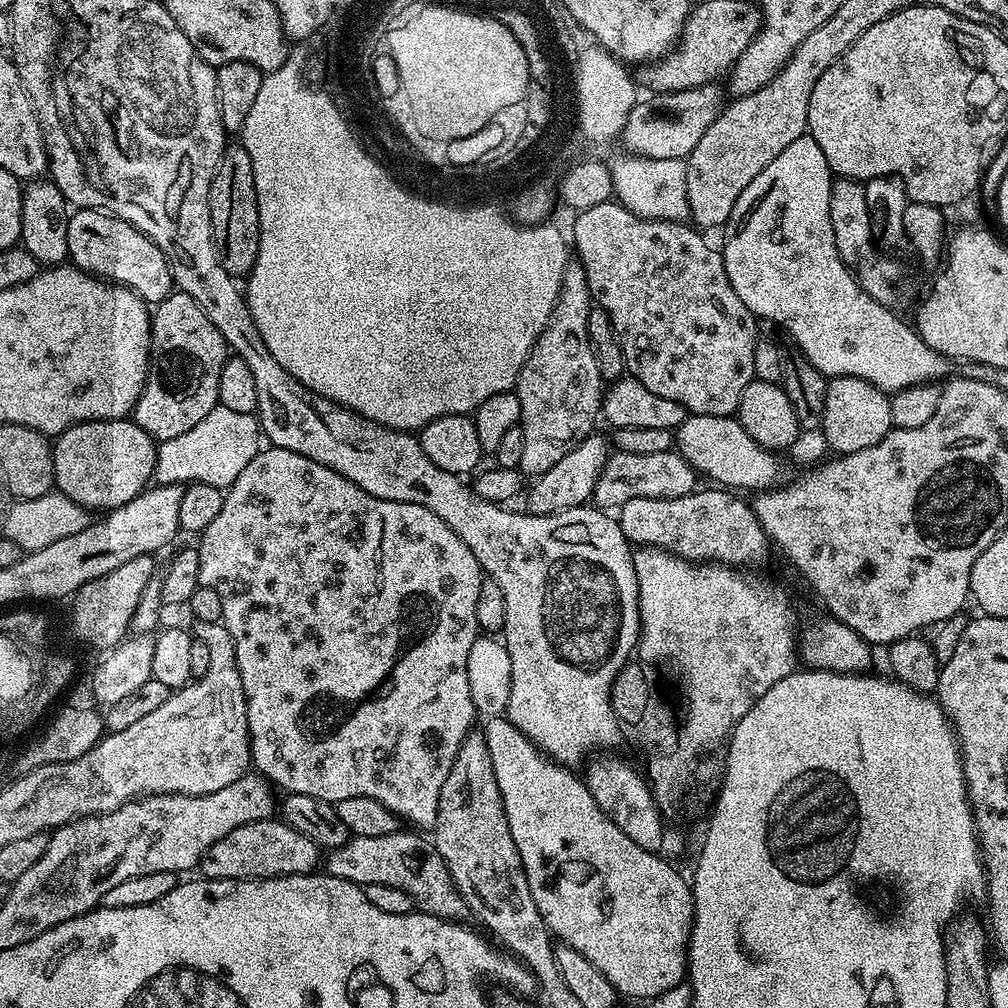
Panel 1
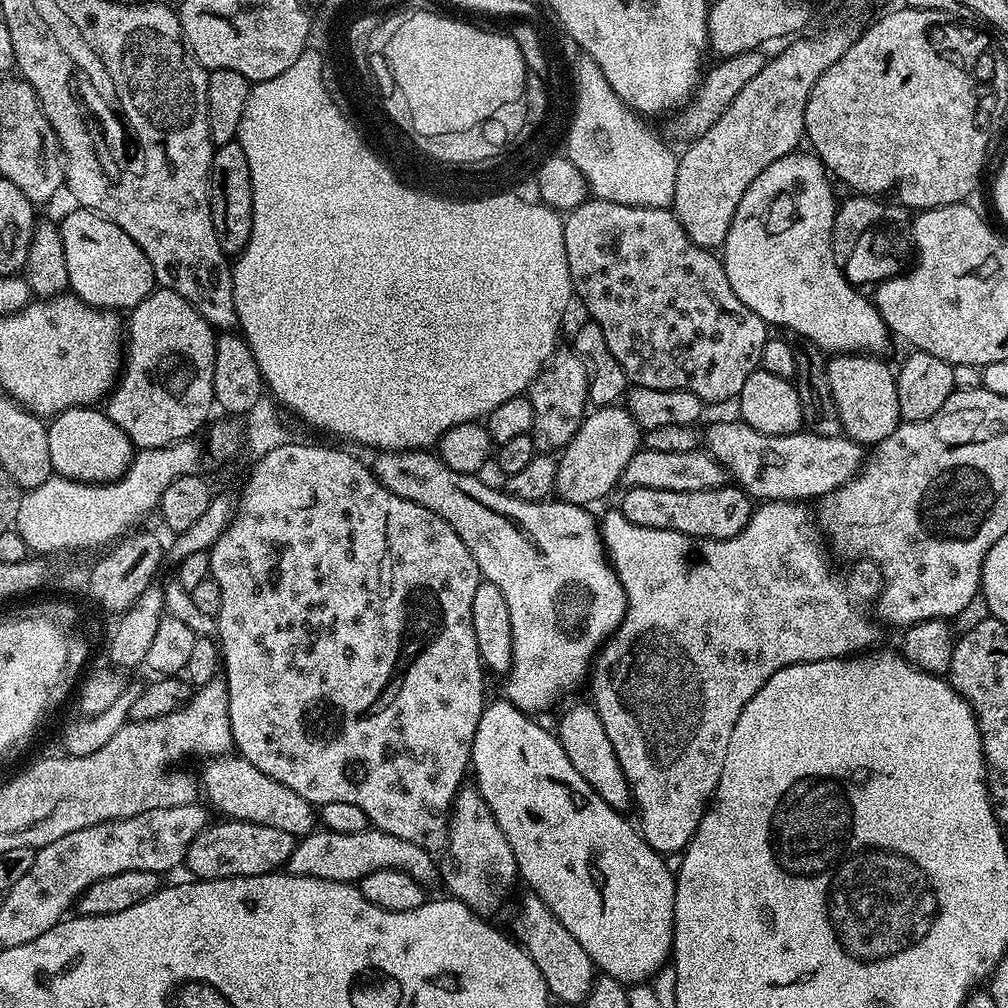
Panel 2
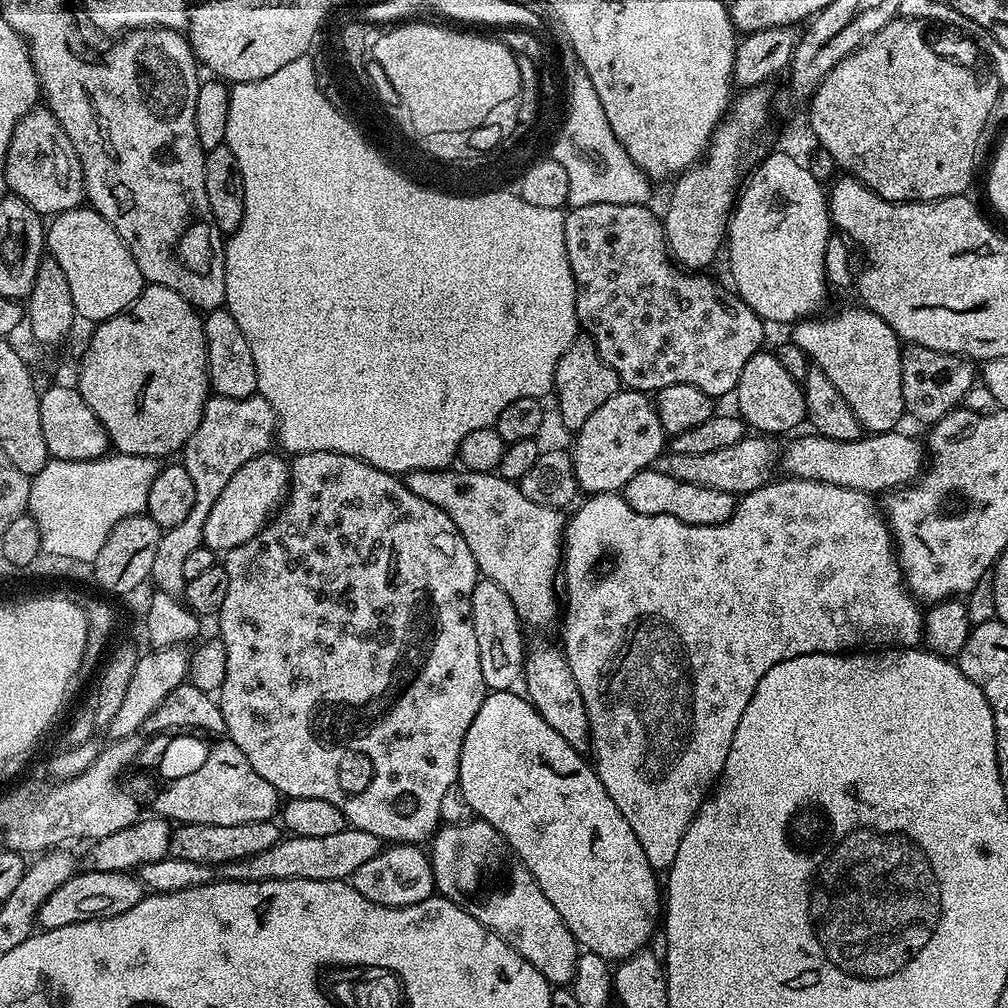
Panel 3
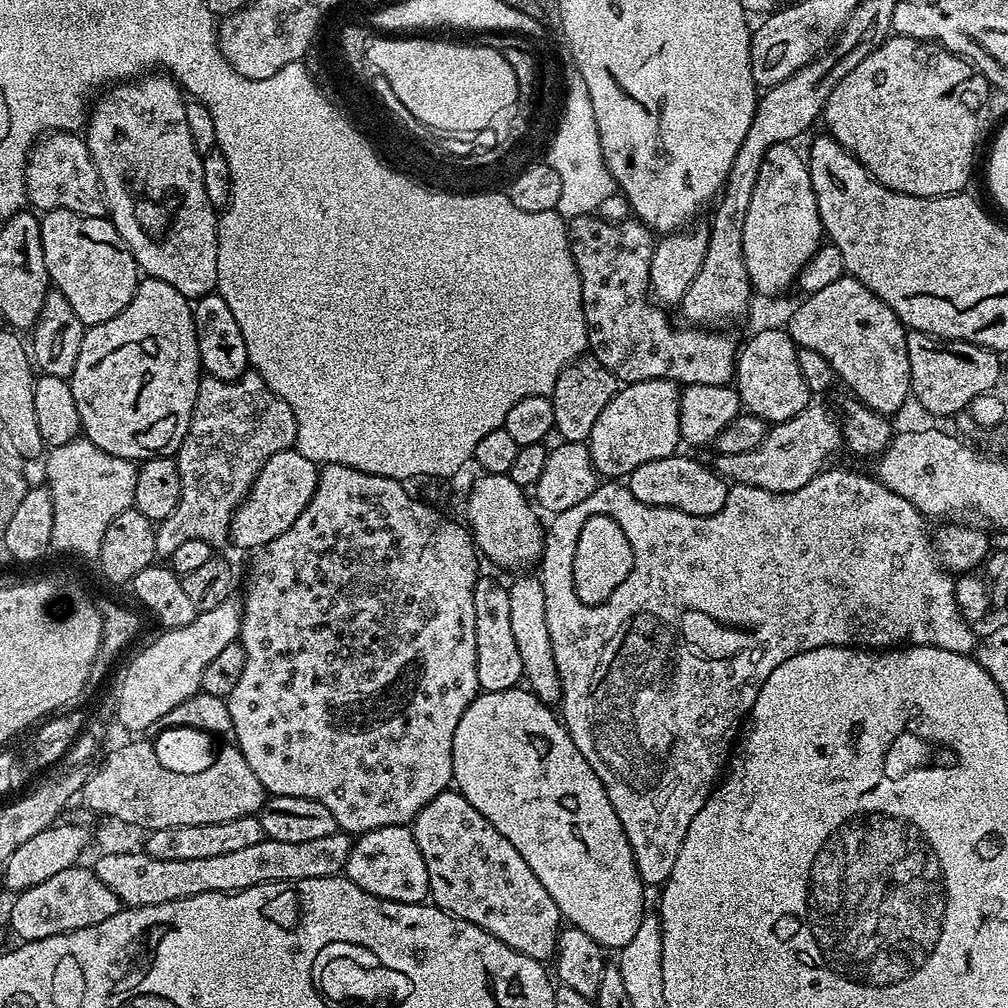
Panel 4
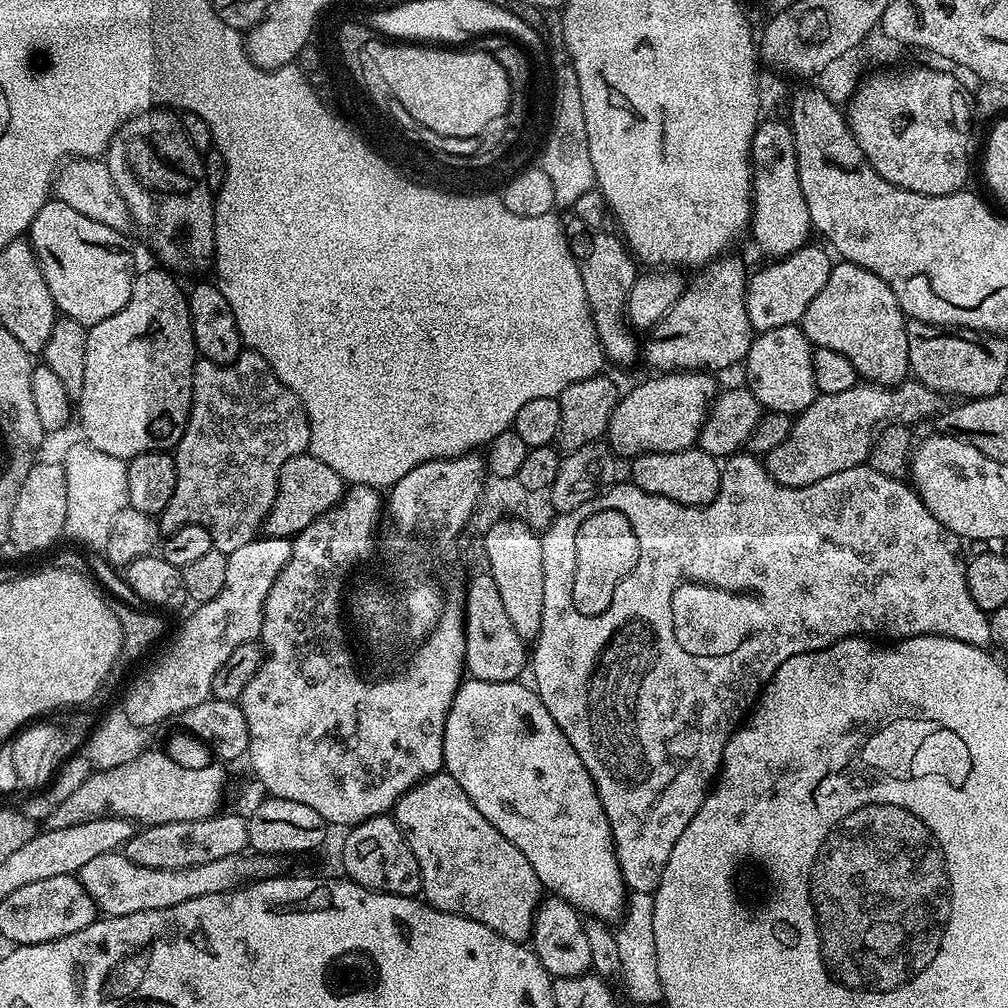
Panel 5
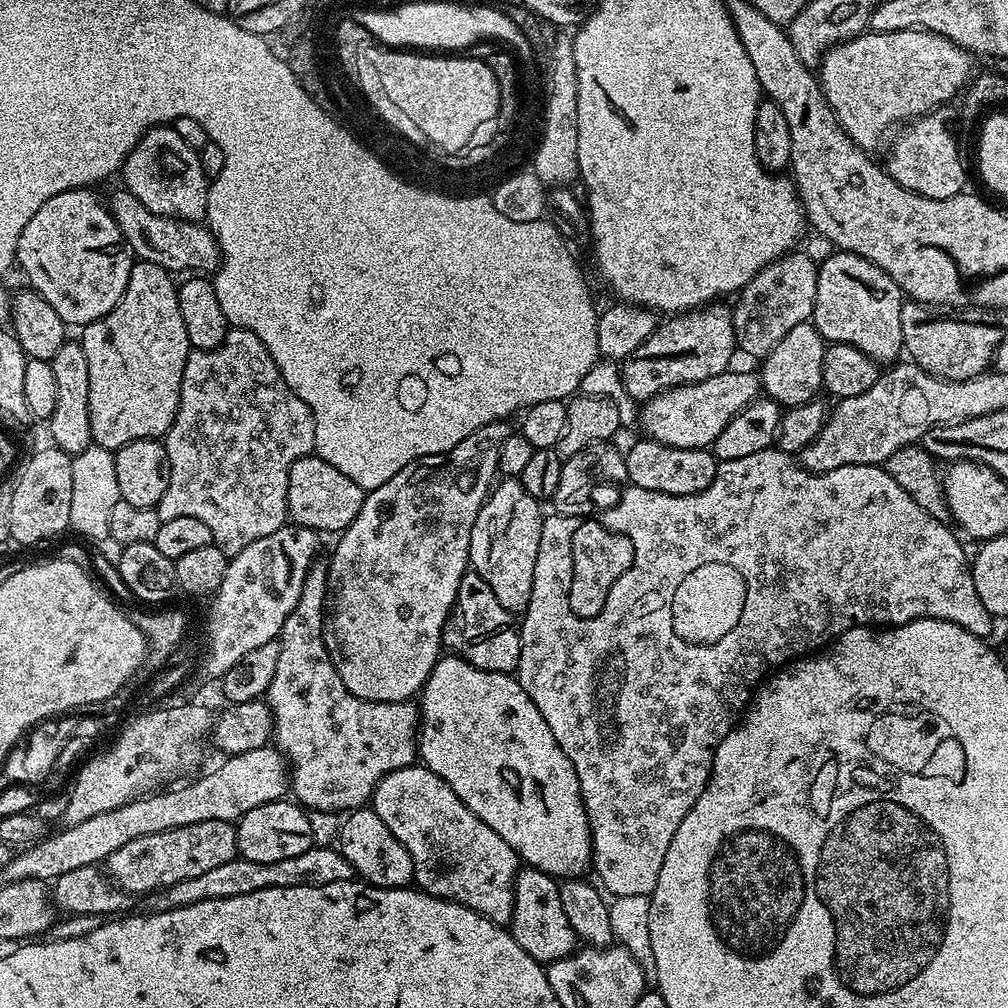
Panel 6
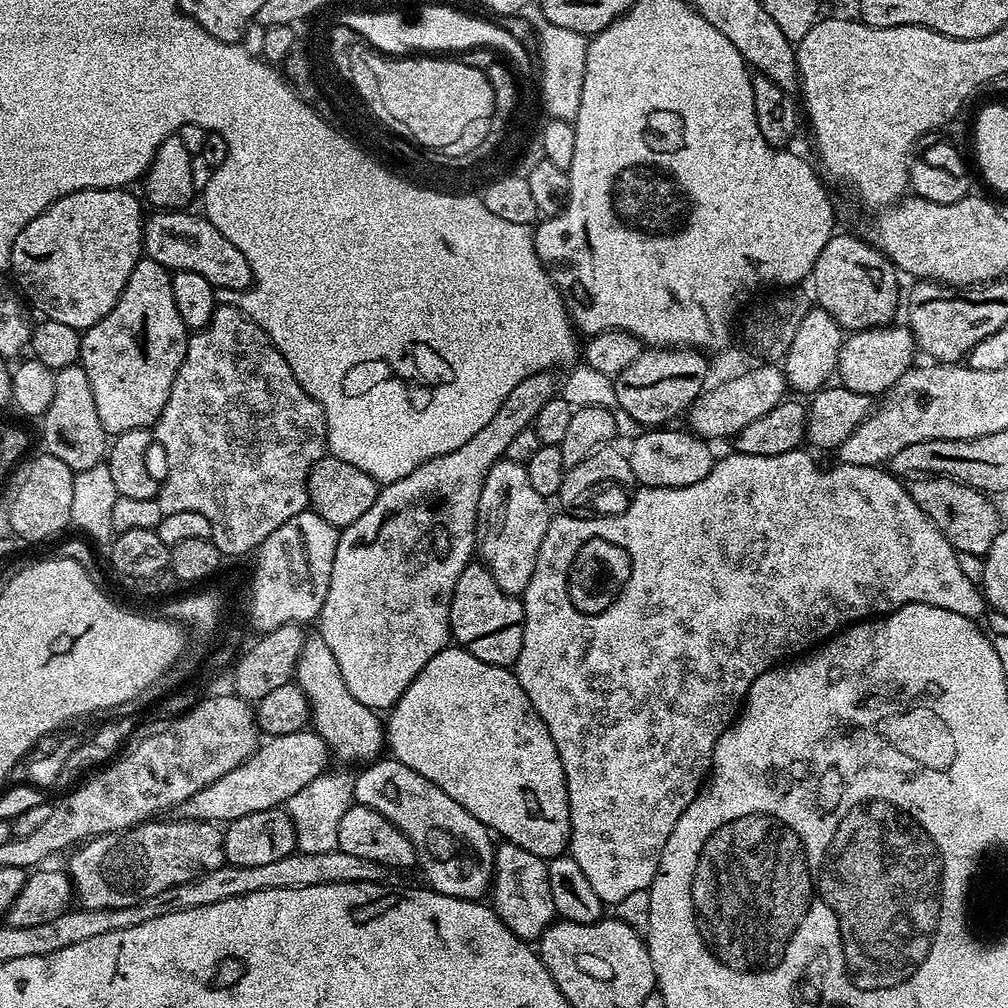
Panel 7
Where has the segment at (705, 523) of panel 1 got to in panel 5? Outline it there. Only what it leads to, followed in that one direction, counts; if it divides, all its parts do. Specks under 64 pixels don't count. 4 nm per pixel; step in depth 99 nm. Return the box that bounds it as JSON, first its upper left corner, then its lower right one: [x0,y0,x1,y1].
[631,446,721,508]

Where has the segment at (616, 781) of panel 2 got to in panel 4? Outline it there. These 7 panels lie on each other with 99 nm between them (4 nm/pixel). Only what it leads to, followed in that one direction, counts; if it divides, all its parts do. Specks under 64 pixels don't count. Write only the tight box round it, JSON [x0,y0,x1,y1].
[507,574,560,705]

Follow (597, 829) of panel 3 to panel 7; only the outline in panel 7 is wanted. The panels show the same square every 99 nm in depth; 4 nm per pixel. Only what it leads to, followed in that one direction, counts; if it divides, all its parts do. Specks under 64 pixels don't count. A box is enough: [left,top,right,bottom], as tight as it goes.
[386,647,572,858]

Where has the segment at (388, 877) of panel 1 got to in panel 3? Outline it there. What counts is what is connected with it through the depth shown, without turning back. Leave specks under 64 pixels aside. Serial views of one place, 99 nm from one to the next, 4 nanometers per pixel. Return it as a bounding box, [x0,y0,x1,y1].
[218,827,382,880]

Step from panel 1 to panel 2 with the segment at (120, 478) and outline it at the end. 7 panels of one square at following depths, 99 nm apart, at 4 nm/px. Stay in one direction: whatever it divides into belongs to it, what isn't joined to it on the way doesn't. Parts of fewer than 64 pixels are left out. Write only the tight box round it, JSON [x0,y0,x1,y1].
[46,407,132,484]

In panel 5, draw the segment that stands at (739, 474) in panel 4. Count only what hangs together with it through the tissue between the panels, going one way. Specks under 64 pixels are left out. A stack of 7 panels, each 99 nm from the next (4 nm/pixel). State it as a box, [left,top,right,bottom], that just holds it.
[768,378,937,488]

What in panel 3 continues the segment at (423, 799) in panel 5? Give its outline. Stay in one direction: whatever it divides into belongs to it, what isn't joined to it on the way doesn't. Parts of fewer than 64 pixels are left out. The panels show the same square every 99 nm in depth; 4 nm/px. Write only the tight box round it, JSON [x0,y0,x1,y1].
[430,819,581,985]

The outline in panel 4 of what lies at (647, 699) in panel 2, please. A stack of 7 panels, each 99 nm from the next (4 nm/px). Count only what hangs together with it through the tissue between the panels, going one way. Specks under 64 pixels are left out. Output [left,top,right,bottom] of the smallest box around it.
[538,468,978,886]

